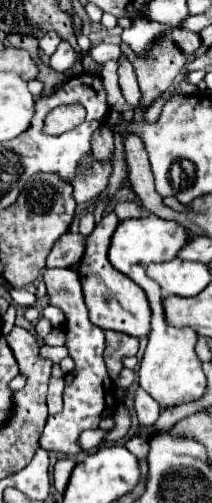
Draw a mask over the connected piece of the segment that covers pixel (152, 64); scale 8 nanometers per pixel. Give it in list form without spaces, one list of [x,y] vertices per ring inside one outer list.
[[[169,38],[157,42],[155,54],[151,54],[151,58],[147,60],[135,58],[135,54],[131,54],[131,50],[127,50],[127,46],[123,44],[121,50],[133,64],[133,70],[137,74],[137,82],[143,94],[141,106],[149,106],[153,100],[159,98],[159,94],[169,90],[185,64],[183,52]]]

